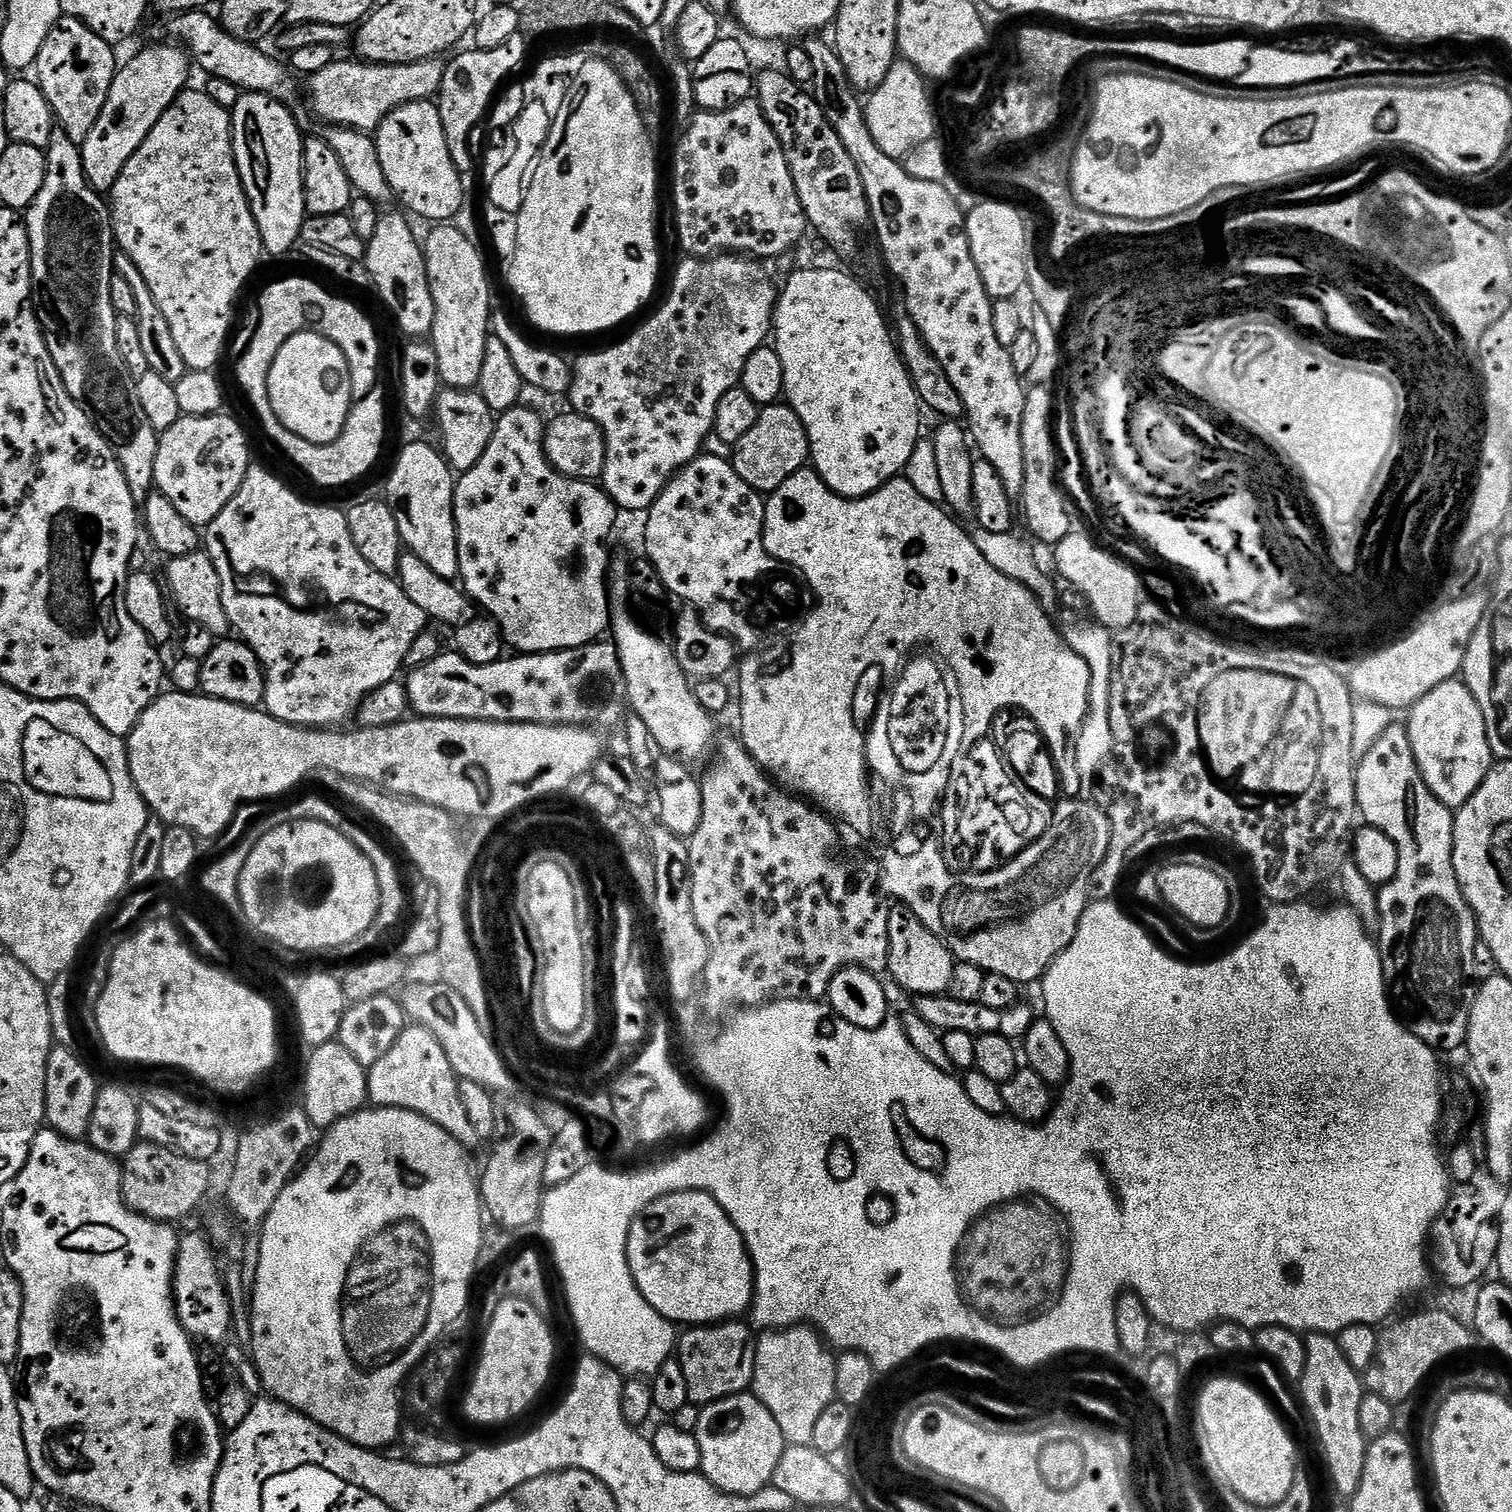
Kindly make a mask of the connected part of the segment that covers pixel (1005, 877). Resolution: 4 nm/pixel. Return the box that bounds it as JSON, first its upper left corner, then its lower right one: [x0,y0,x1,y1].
[880,798,1112,986]

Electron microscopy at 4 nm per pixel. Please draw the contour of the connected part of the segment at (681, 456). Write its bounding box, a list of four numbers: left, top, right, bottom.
[567,254,778,513]

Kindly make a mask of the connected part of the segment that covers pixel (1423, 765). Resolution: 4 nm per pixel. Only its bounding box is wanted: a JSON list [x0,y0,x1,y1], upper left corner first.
[1407,678,1494,810]

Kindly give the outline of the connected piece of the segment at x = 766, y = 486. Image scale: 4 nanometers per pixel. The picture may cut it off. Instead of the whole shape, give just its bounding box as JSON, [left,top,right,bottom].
[730,402,810,494]

